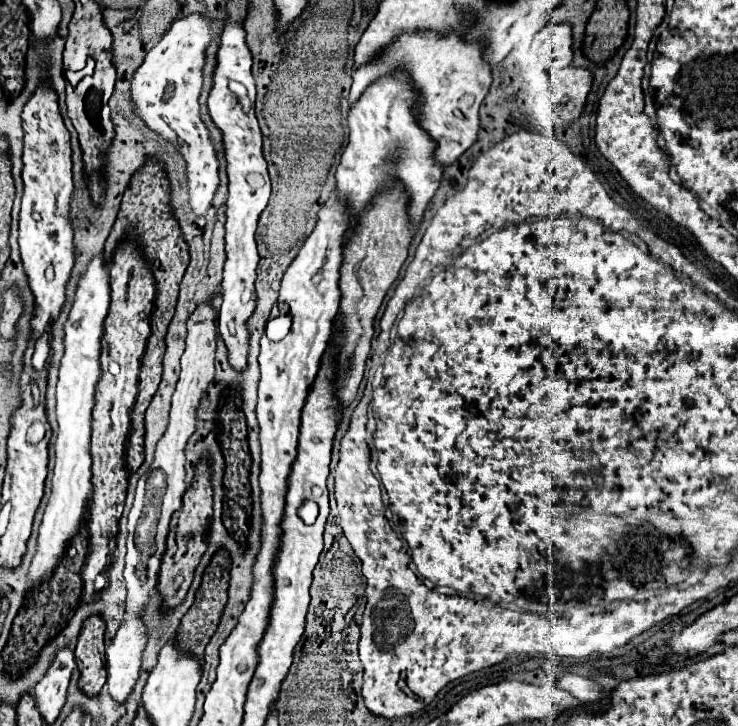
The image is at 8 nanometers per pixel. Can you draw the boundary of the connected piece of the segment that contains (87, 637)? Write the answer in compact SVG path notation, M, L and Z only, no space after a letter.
M99 615L89 617L83 625L83 631L79 635L79 643L75 649L75 661L81 671L79 689L89 697L99 695L101 687L107 681L103 633L105 633L103 619Z

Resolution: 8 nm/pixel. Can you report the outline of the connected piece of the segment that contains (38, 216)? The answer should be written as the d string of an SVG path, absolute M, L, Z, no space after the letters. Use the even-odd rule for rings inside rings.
M49 81L39 87L23 107L23 181L25 193L19 213L19 247L29 285L35 295L33 331L41 331L49 319L55 319L65 301L65 283L73 269L73 231L69 225L69 199L73 193L71 179L71 147L69 131L63 123L57 93ZM53 267L53 279L45 277L45 269Z

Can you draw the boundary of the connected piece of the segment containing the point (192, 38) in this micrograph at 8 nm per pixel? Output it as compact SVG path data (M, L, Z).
M189 13L177 19L165 37L147 53L143 65L137 69L131 83L131 105L135 113L167 141L177 143L185 161L191 191L191 209L203 215L219 187L219 159L211 143L207 125L199 113L199 95L203 89L205 51L213 39L213 19L205 13Z

